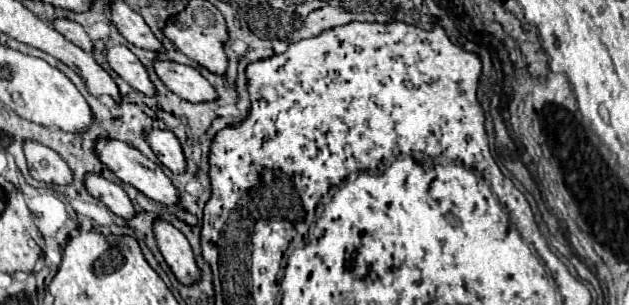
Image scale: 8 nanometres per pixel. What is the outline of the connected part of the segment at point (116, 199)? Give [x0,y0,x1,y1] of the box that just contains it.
[85,174,135,218]

